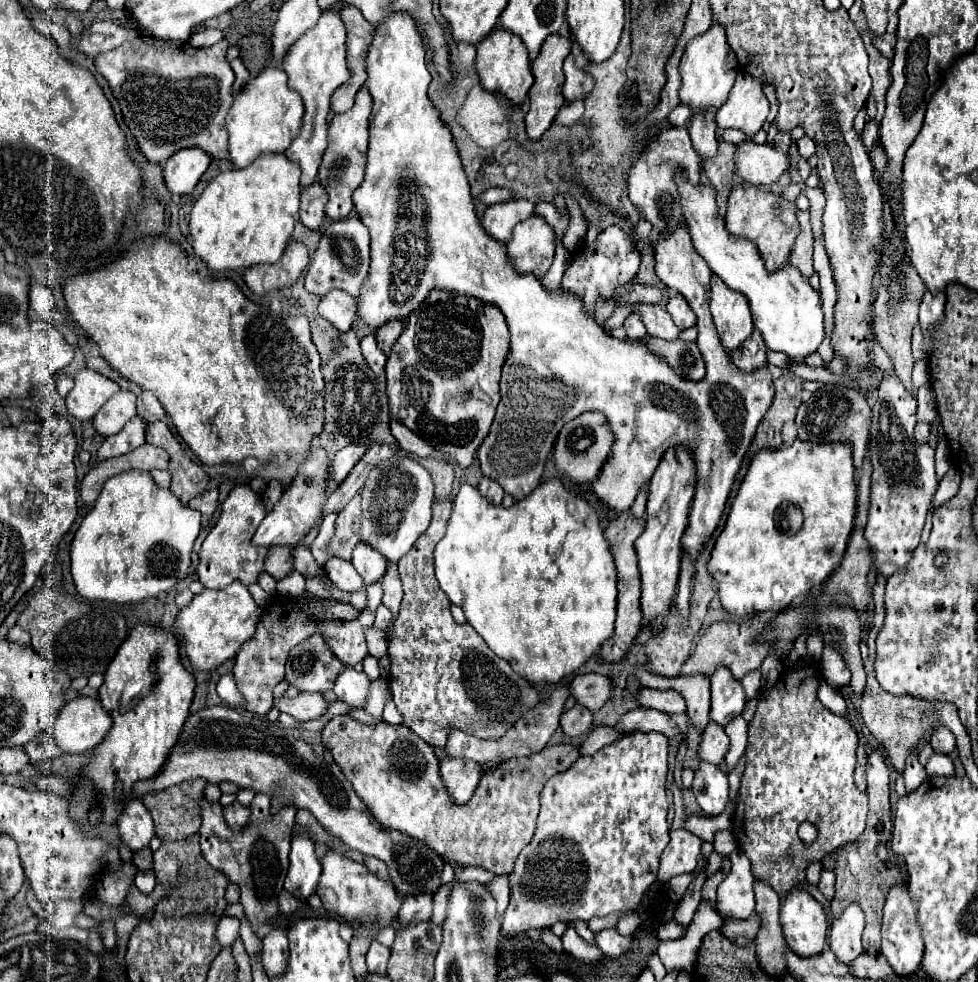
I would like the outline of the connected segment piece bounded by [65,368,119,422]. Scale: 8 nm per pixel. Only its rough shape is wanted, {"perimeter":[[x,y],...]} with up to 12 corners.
{"perimeter":[[83,368],[65,398],[67,412],[91,420],[117,382]]}

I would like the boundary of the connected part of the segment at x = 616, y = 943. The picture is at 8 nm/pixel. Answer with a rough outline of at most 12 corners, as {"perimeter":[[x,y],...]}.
{"perimeter":[[613,928],[595,934],[605,956],[621,956],[629,948],[629,938]]}

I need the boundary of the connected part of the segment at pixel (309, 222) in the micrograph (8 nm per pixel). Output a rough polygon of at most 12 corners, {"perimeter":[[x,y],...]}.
{"perimeter":[[319,182],[301,188],[301,222],[319,230],[327,192]]}

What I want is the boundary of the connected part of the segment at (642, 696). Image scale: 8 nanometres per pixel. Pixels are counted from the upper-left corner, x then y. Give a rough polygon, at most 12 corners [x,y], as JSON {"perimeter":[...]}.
{"perimeter":[[645,688],[635,698],[645,708],[685,712],[675,690]]}

